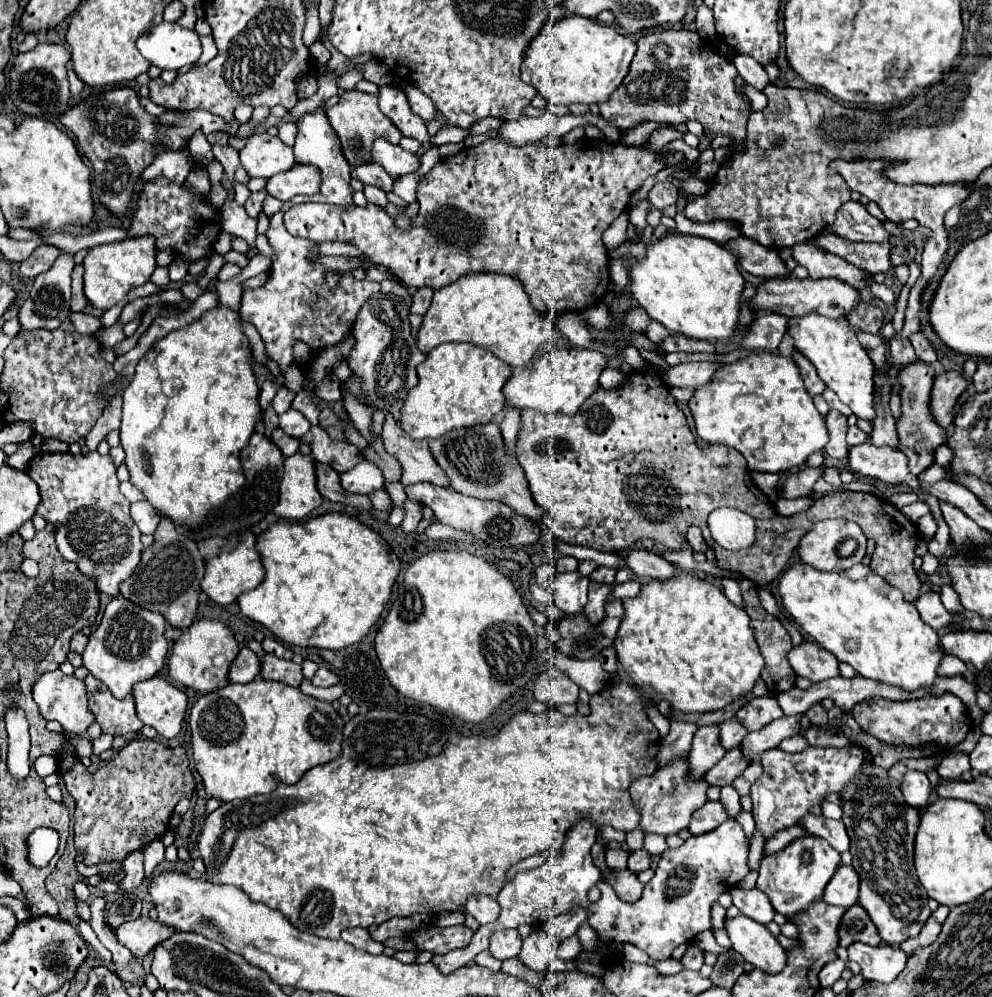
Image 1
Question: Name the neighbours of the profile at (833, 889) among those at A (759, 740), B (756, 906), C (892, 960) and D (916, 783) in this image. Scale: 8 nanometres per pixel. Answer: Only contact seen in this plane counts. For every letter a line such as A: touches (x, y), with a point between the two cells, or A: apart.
A: apart
B: apart
C: apart
D: apart

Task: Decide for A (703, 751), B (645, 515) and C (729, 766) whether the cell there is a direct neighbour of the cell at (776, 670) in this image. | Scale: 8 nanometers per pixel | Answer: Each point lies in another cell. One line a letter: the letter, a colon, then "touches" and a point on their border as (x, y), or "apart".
A: apart
B: touches (751, 581)
C: apart

